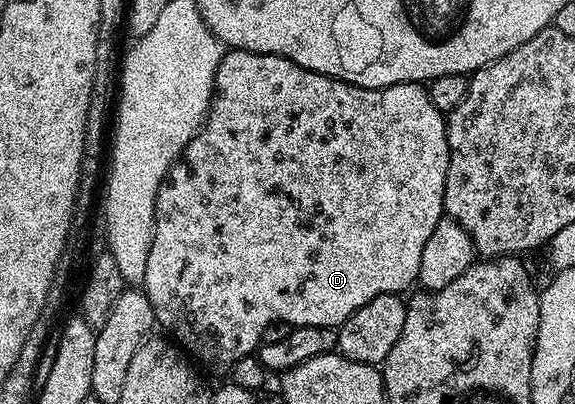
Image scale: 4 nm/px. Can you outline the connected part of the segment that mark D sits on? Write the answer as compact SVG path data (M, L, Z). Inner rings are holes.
M235 49L223 53L220 68L214 81L214 95L210 101L210 111L206 114L206 121L202 123L202 129L198 131L197 136L186 146L186 151L183 152L182 157L166 173L166 178L162 182L162 187L158 189L158 195L156 196L152 248L148 248L148 269L144 272L144 280L142 281L148 300L152 304L155 323L159 327L163 326L167 330L165 333L183 351L189 352L191 350L204 365L229 368L236 364L236 360L251 357L257 351L262 342L264 328L268 328L270 322L286 322L291 328L296 326L329 326L337 328L341 326L344 320L348 320L348 316L352 316L352 312L356 312L356 308L368 304L368 300L372 300L381 294L401 295L403 293L402 290L408 289L410 285L413 287L418 281L420 256L424 253L424 244L428 244L428 236L432 236L436 224L444 217L442 201L444 200L444 188L446 187L446 177L448 176L446 119L447 115L441 114L436 108L436 104L432 104L429 89L421 82L392 84L391 86L373 90L372 88L360 88L347 82L341 82L332 76L324 76L320 72L312 72L308 68L300 68L300 64L296 64L284 56L257 54L256 52Z

